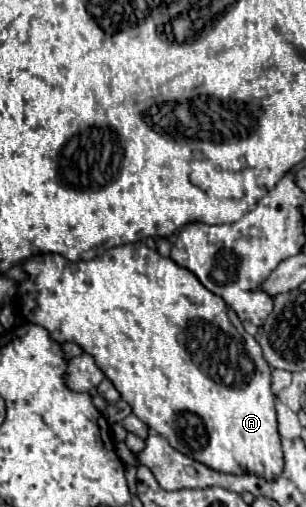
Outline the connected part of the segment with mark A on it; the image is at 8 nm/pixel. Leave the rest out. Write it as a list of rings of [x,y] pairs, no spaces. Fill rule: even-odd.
[[[129,243],[129,245],[113,247],[91,261],[77,261],[77,263],[71,263],[65,257],[53,255],[53,253],[37,255],[37,257],[27,259],[23,263],[23,269],[29,273],[29,281],[19,283],[21,315],[27,321],[45,327],[55,341],[59,341],[59,343],[73,341],[73,343],[81,345],[85,353],[93,355],[97,365],[103,369],[105,377],[111,379],[113,385],[117,387],[117,391],[121,393],[121,399],[125,399],[131,405],[133,415],[137,415],[143,423],[147,423],[151,429],[155,429],[159,435],[163,435],[169,441],[169,445],[173,445],[173,449],[177,449],[177,451],[185,453],[187,457],[193,457],[195,461],[201,461],[203,465],[209,465],[211,469],[217,469],[221,473],[257,473],[259,477],[269,477],[269,481],[273,481],[273,477],[277,477],[277,473],[281,473],[281,465],[283,465],[281,437],[277,431],[275,395],[271,391],[271,367],[263,359],[259,343],[249,333],[239,331],[231,323],[231,319],[227,315],[225,301],[221,297],[213,295],[211,291],[207,291],[191,271],[175,265],[171,259],[161,257],[155,249],[149,249],[145,243]]]

